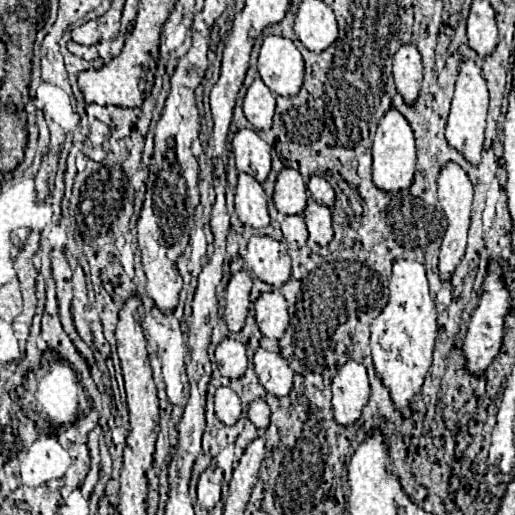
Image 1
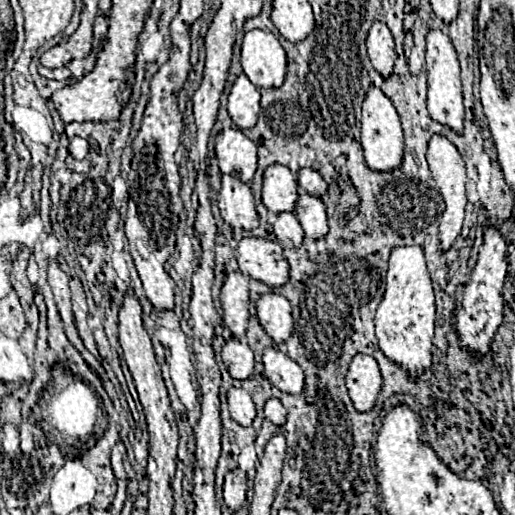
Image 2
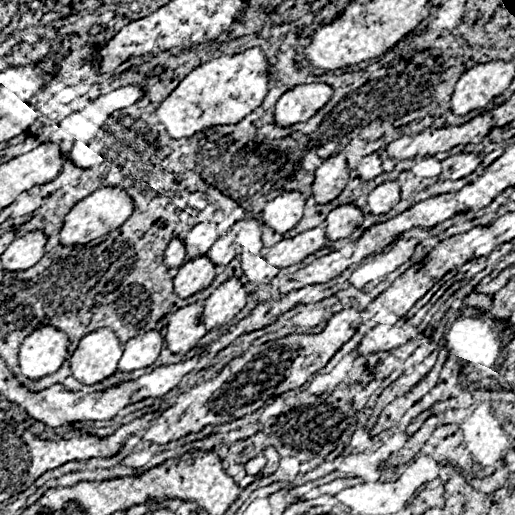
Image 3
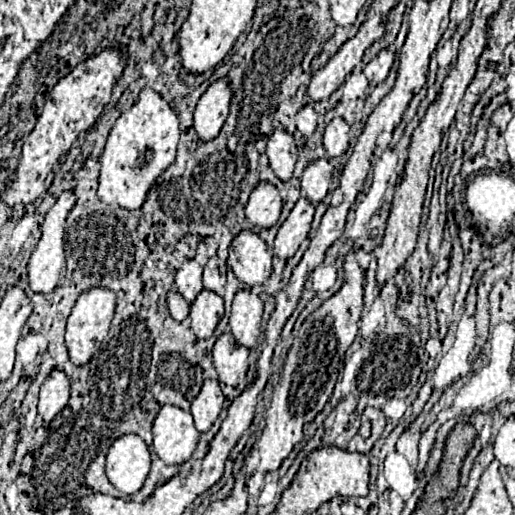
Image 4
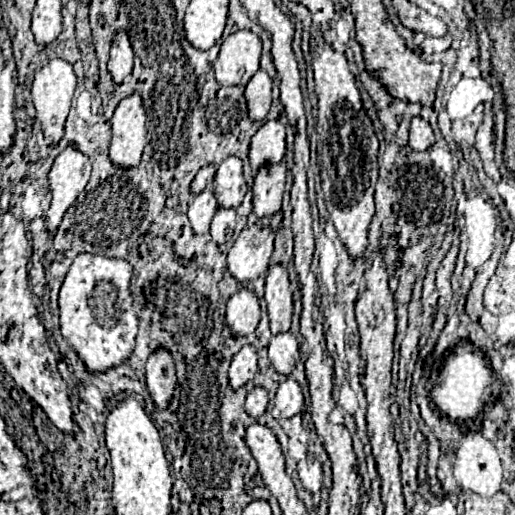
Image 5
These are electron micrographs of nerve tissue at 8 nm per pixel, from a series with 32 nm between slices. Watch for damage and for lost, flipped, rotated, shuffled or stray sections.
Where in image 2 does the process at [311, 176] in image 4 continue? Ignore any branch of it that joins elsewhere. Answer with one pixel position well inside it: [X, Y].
[239, 357]

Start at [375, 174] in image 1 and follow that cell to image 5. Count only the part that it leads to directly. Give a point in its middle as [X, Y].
[127, 141]

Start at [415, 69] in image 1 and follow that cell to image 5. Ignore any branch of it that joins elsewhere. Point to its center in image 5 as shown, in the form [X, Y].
[120, 57]

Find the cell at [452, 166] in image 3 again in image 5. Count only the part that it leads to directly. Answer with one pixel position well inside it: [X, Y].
[309, 471]

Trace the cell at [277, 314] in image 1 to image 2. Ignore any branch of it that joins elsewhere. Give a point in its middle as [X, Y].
[273, 311]

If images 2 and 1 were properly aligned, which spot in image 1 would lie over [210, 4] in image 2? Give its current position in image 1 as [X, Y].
[231, 5]

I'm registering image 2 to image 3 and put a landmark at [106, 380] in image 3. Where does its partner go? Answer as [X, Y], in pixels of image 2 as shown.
[237, 55]

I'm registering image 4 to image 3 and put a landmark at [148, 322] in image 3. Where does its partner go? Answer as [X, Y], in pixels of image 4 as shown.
[195, 375]

